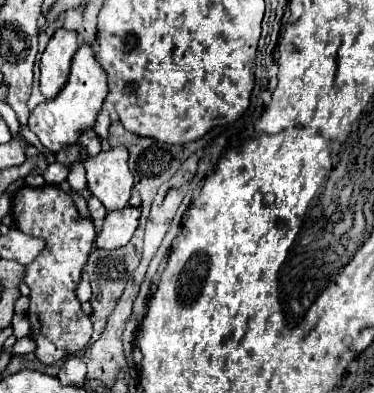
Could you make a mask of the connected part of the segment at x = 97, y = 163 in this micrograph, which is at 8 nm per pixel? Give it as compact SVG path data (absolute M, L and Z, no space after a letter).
M104 147L96 157L84 163L88 189L102 201L108 211L128 205L134 177L128 169L126 147Z

